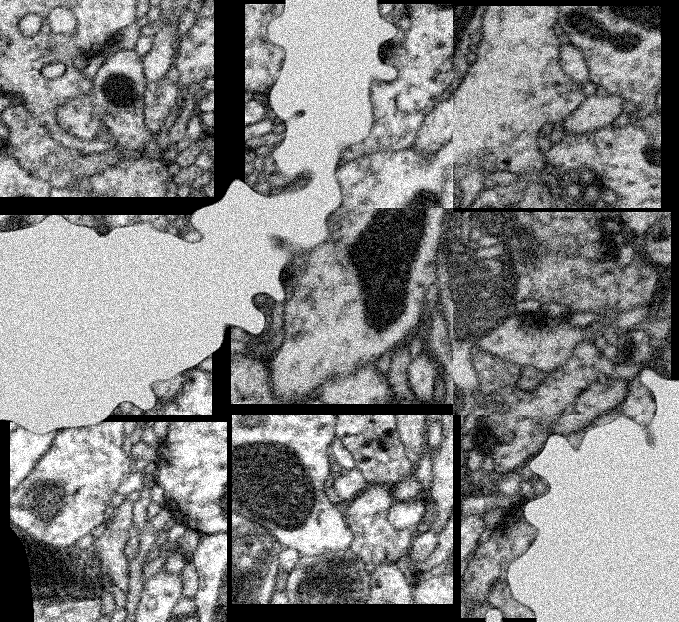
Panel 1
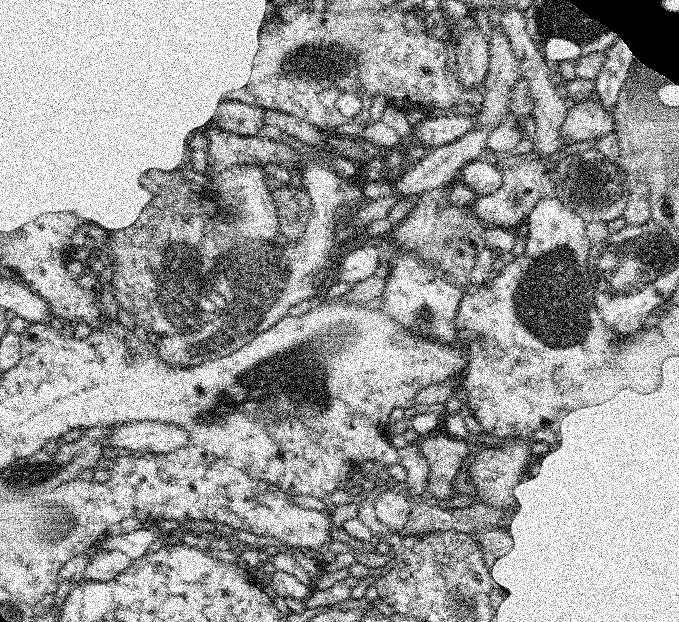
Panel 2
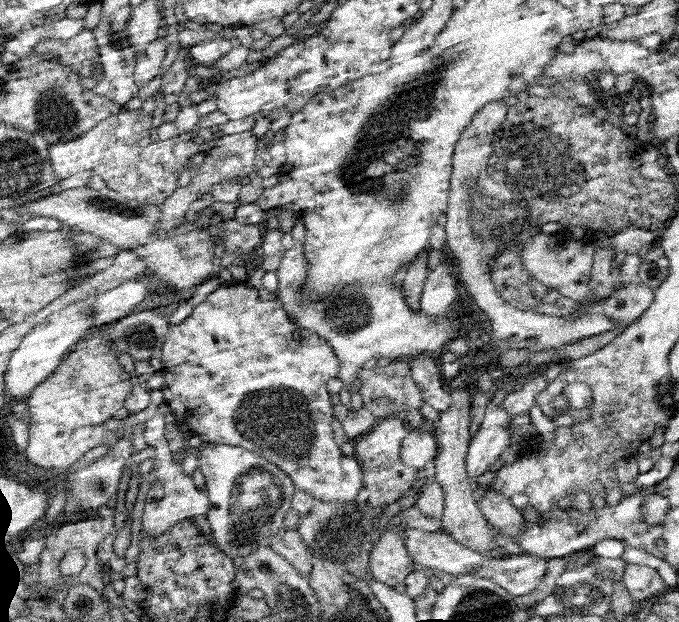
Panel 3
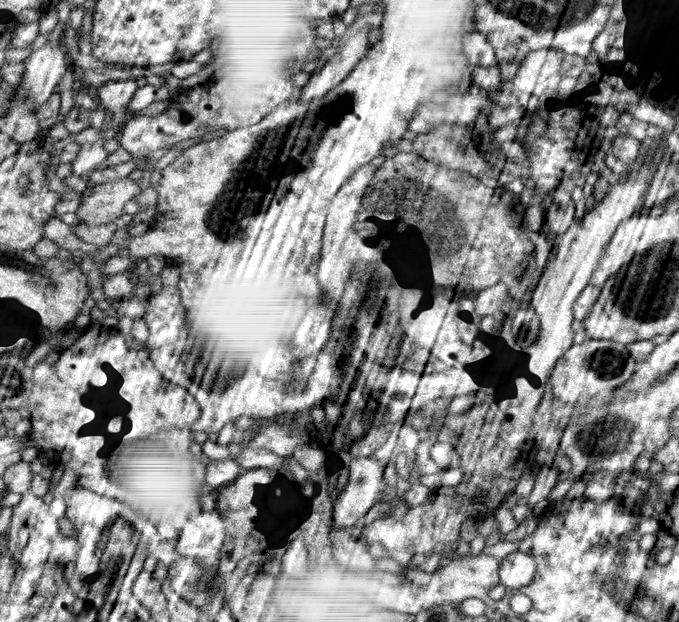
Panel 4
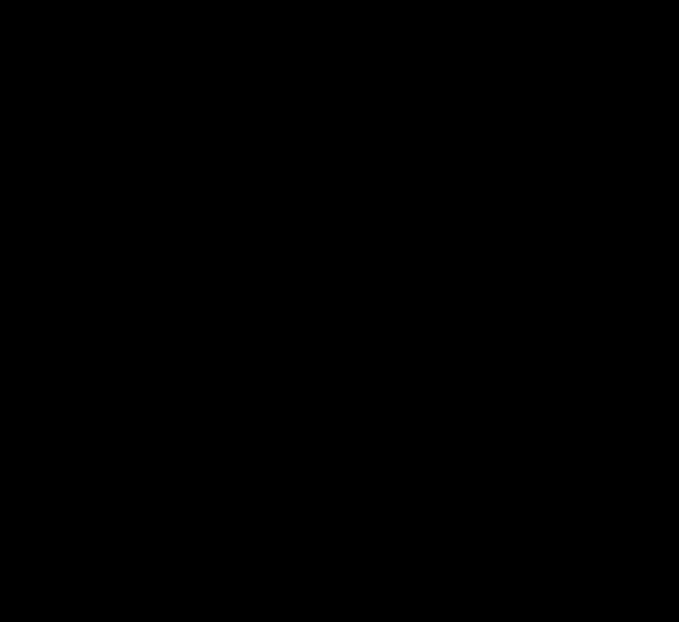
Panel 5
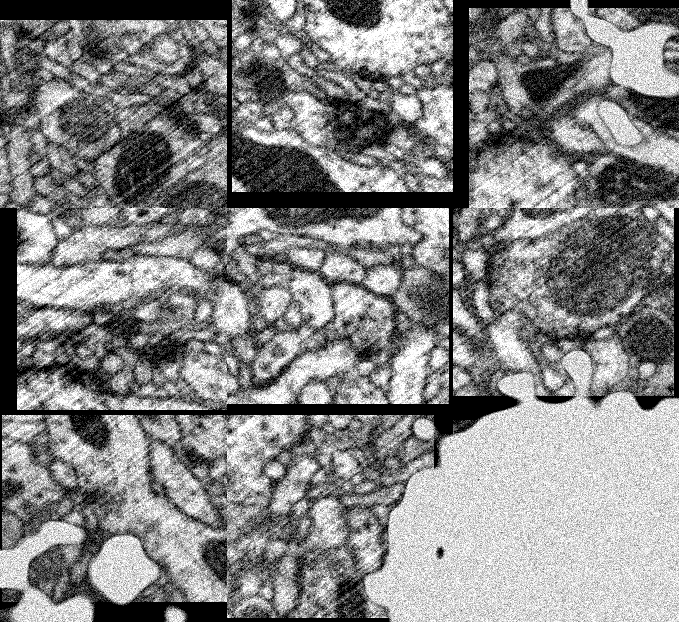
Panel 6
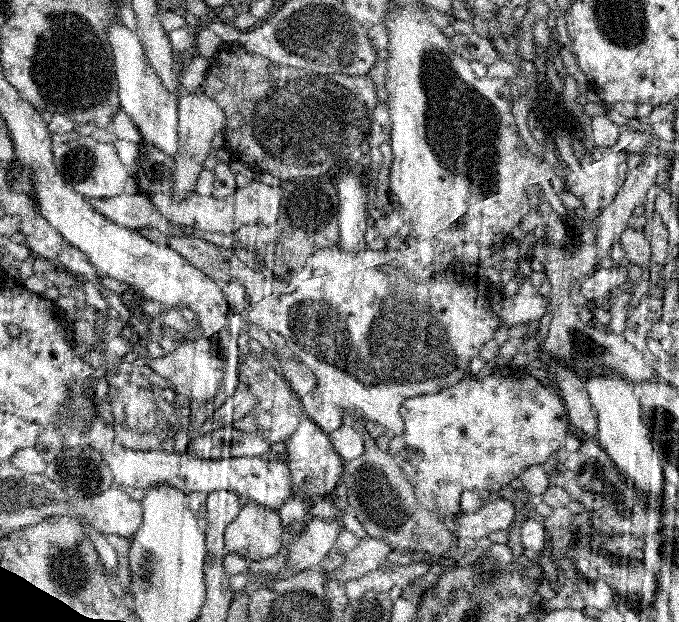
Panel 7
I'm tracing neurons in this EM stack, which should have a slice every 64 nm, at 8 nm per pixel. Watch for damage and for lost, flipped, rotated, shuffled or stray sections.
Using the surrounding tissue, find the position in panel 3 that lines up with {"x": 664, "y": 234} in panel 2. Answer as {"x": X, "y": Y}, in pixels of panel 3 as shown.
{"x": 254, "y": 551}

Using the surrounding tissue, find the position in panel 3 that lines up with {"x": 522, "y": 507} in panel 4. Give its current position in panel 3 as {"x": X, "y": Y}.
{"x": 657, "y": 447}

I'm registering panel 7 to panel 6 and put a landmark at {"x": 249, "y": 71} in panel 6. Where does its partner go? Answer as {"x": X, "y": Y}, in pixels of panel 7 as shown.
{"x": 497, "y": 12}

